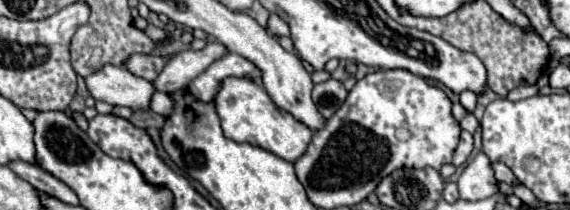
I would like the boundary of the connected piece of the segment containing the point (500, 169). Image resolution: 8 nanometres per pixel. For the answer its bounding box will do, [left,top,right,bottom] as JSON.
[490,163,516,183]

